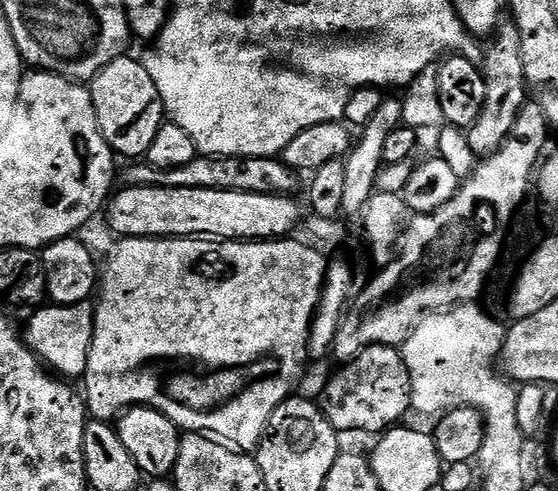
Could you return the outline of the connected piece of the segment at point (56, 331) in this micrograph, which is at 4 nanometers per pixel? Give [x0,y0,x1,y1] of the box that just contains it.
[25,301,95,378]

